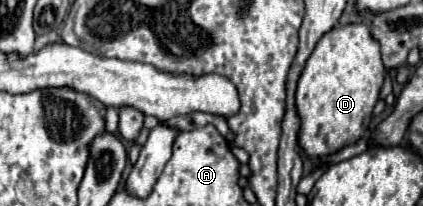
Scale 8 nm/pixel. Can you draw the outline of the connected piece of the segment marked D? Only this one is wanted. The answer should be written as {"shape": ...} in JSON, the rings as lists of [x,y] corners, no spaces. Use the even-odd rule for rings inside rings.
{"shape":[[[347,24],[329,30],[317,42],[297,82],[295,104],[301,118],[299,146],[309,156],[329,156],[365,136],[385,76],[381,46],[371,36],[367,24]]]}

